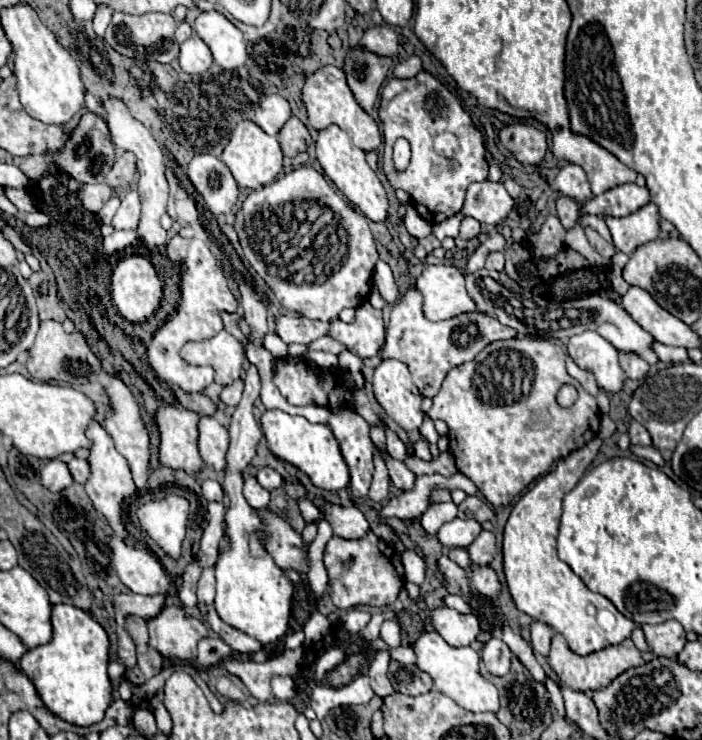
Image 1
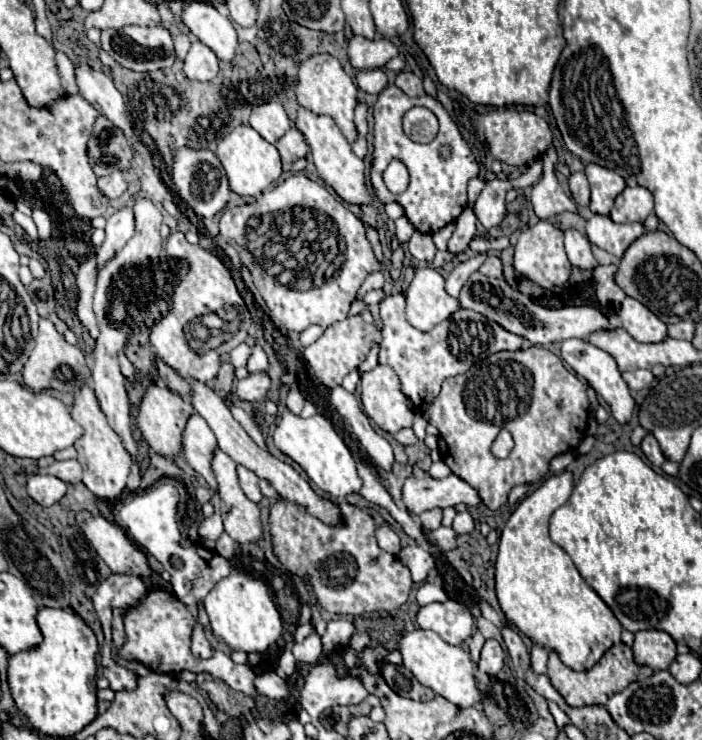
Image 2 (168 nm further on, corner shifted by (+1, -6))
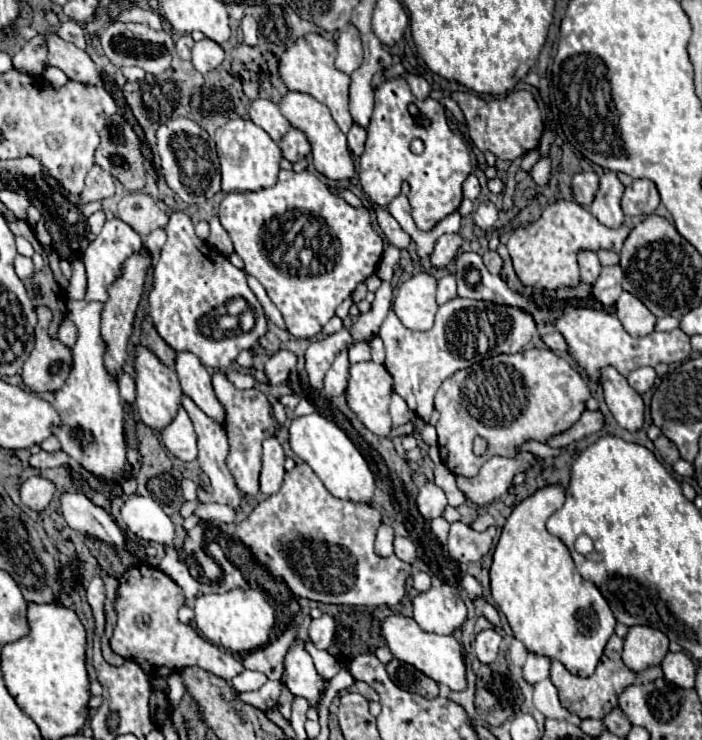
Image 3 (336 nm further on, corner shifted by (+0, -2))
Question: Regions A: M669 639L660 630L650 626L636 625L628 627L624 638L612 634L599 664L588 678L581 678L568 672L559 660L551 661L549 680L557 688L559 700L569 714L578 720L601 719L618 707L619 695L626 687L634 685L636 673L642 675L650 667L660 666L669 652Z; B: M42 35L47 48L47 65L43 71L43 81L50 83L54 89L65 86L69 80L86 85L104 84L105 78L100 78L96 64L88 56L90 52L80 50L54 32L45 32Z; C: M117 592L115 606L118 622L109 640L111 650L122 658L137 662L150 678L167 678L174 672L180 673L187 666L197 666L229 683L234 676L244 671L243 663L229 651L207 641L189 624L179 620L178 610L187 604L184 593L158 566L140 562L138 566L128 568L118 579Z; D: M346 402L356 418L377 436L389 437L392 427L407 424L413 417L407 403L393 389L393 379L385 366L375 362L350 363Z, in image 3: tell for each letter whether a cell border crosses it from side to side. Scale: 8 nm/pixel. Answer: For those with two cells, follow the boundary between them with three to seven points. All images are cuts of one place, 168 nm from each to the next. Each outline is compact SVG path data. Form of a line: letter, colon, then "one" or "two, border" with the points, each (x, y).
A: two, border (623, 638), (621, 659), (635, 673)
B: two, border (46, 66), (52, 65), (57, 67), (69, 79)
C: one
D: two, border (393, 390), (390, 394), (388, 405), (389, 416), (393, 426)

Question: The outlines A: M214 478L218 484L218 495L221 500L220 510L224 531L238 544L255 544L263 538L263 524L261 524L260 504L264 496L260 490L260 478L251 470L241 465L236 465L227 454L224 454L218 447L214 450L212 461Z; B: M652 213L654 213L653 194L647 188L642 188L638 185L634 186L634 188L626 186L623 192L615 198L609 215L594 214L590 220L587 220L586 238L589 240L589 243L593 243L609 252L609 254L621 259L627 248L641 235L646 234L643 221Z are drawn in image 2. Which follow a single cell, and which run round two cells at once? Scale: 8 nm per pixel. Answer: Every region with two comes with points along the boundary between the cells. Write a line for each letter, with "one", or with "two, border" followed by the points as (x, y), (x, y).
A: two, border (236, 465), (235, 470), (240, 488), (250, 499), (259, 504)
B: two, border (607, 215), (615, 222), (640, 221), (642, 223)

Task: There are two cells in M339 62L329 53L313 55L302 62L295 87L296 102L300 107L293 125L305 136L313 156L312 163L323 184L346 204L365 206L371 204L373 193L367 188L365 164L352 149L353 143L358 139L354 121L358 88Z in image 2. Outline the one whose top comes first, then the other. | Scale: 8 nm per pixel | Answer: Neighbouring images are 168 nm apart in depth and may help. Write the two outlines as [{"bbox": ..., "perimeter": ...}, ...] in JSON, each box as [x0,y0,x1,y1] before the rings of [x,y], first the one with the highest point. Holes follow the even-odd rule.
[{"bbox":[295,53,358,145],"perimeter":[[[321,53],[305,59],[298,71],[298,82],[295,87],[296,102],[313,114],[330,116],[340,128],[345,139],[353,145],[358,139],[354,121],[354,109],[358,104],[358,88],[339,62],[329,53]]]},{"bbox":[293,107,373,206],"perimeter":[[[299,107],[293,125],[305,136],[305,141],[313,156],[312,163],[317,168],[316,171],[323,184],[346,204],[356,204],[357,206],[371,204],[373,193],[370,193],[367,188],[365,164],[363,164],[362,158],[358,158],[354,154],[352,144],[345,139],[334,120],[328,115],[316,115],[306,108]]]}]

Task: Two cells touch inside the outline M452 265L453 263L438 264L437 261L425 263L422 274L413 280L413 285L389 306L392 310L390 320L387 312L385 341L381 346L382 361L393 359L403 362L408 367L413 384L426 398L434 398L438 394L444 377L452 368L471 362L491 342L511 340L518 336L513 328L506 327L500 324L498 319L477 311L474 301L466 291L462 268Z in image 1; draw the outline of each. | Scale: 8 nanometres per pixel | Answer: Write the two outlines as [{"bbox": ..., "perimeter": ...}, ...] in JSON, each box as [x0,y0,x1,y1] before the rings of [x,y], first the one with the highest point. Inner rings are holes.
[{"bbox":[413,261,477,322],"perimeter":[[[430,261],[425,263],[422,274],[413,280],[413,286],[422,296],[422,312],[427,320],[439,322],[477,311],[466,291],[462,268],[452,265]]]},{"bbox":[381,285,518,398],"perimeter":[[[413,285],[389,309],[392,312],[390,320],[387,312],[385,341],[381,346],[382,361],[393,359],[403,362],[408,367],[413,384],[426,398],[434,398],[438,394],[444,377],[452,368],[471,362],[491,342],[518,336],[513,328],[479,311],[465,312],[439,322],[427,320],[422,312],[422,296]]]}]

